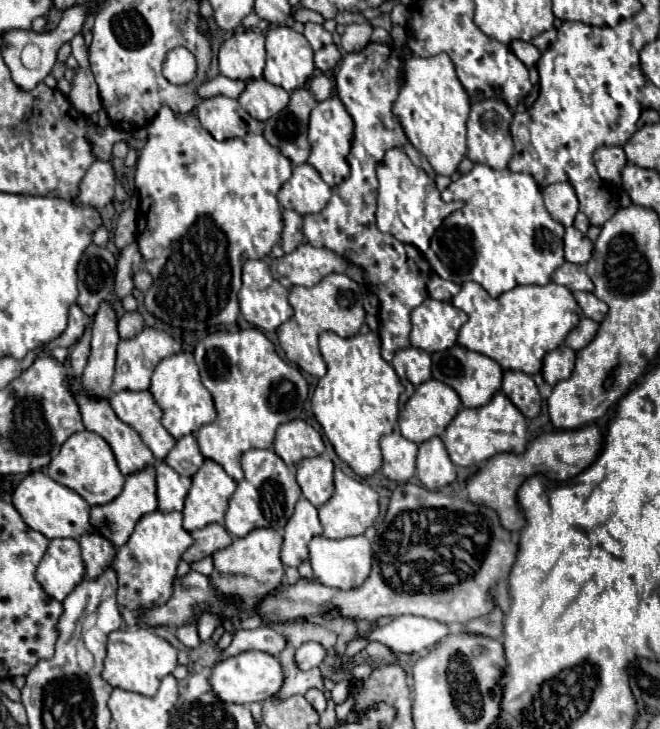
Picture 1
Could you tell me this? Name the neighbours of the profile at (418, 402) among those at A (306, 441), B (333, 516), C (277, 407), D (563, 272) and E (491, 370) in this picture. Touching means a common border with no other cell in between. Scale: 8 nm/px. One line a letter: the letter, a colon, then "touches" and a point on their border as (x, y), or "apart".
A: apart
B: apart
C: apart
D: apart
E: touches (450, 387)

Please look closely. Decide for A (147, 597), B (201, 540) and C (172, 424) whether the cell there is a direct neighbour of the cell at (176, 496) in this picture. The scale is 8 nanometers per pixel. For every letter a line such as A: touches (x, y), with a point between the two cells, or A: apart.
A: touches (169, 511)
B: apart
C: apart

